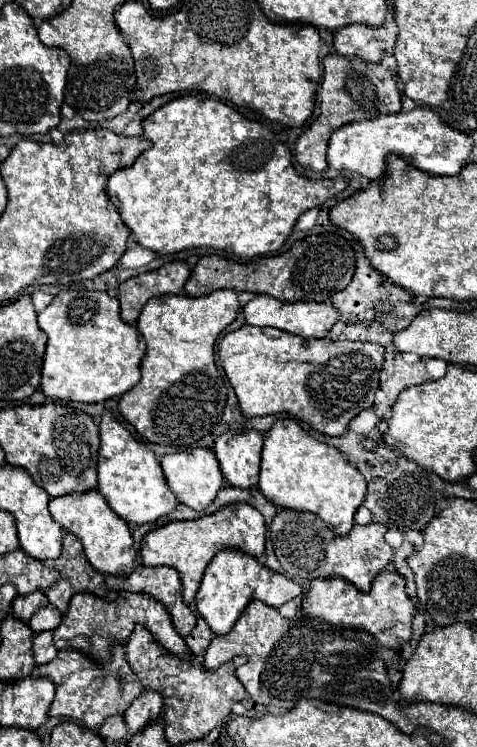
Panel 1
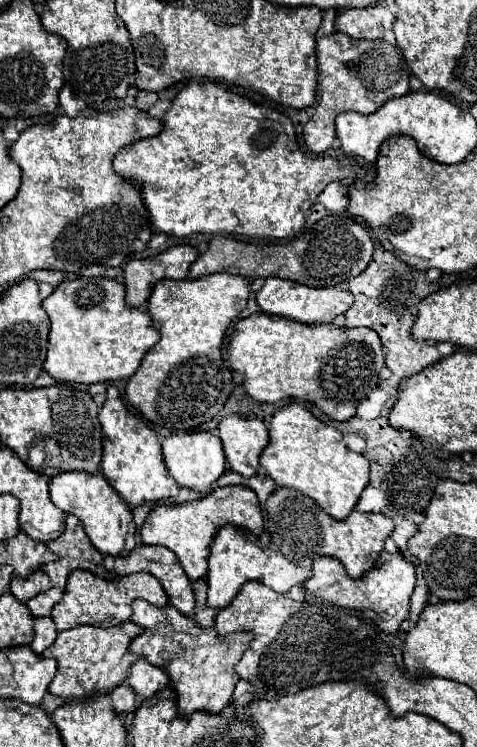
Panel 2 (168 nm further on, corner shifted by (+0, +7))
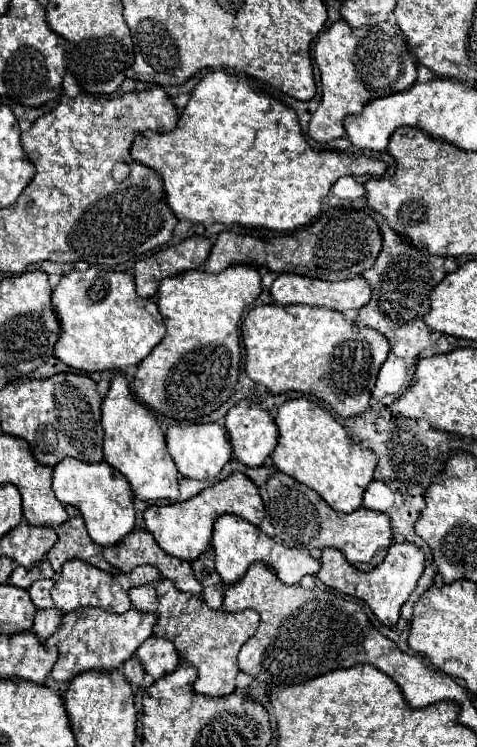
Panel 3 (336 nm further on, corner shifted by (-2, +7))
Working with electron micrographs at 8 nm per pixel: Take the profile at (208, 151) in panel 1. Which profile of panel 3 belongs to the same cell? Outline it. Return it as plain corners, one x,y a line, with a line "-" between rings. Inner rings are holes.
226,71
208,73
194,89
188,105
182,109
176,129
170,133
146,131
132,143
132,157
150,169
162,173
166,197
174,215
194,223
222,223
264,227
270,231
294,231
308,225
320,213
320,205
332,185
344,177
382,177
388,165
364,153
316,151
304,139
296,111
287,105
228,75

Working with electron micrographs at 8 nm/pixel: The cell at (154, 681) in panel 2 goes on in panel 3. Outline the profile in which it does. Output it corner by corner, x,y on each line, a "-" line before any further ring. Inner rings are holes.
154,635
150,637
150,641
142,643
142,649
138,649
136,655
140,657
144,671
152,679
160,679
172,673
180,663
180,655
174,649
174,643
168,639
156,639

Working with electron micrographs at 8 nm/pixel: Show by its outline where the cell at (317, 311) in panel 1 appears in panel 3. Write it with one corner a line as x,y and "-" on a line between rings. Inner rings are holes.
280,273
270,287
270,293
272,299
280,305
316,305
316,307
336,309
336,311
360,309
370,301
370,285
362,277
344,279
344,281
322,281
322,279
296,275
296,273

